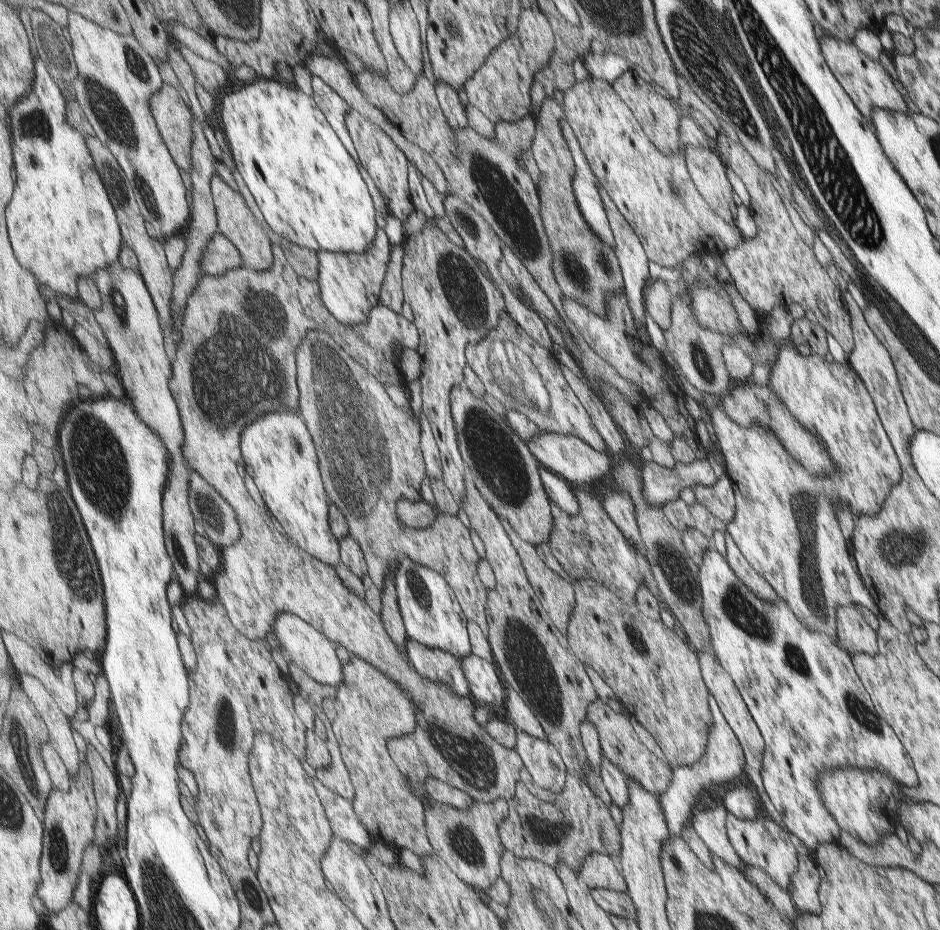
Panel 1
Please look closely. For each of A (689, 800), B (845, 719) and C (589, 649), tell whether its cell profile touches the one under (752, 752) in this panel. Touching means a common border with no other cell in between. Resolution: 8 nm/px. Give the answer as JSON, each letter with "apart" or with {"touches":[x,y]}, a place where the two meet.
{"A":{"touches":[729,727]},"B":{"touches":[750,717]},"C":{"touches":[700,674]}}

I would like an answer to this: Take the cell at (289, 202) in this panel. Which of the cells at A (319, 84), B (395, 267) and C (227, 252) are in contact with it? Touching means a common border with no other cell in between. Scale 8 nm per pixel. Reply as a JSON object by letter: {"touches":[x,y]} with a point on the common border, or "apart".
{"A":{"touches":[332,128]},"B":"apart","C":"apart"}

